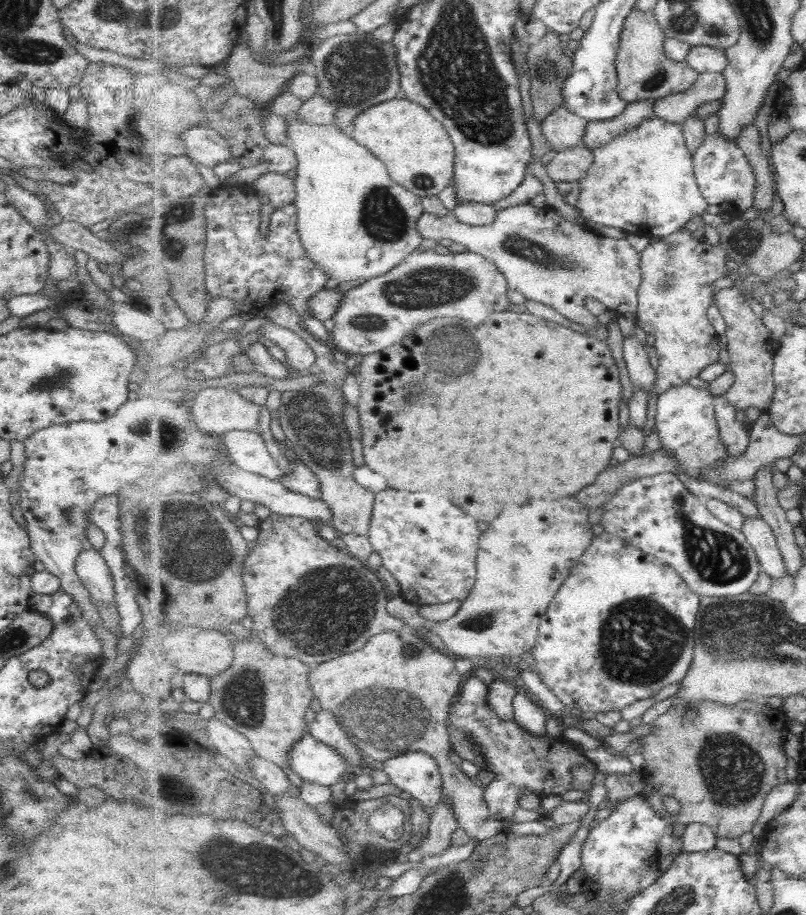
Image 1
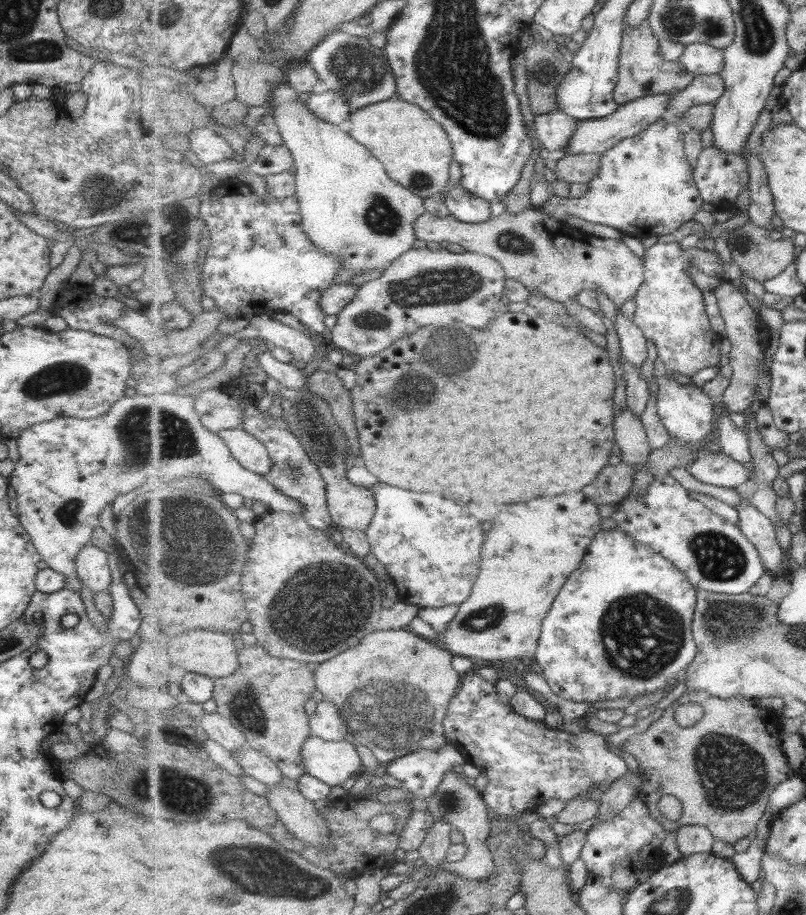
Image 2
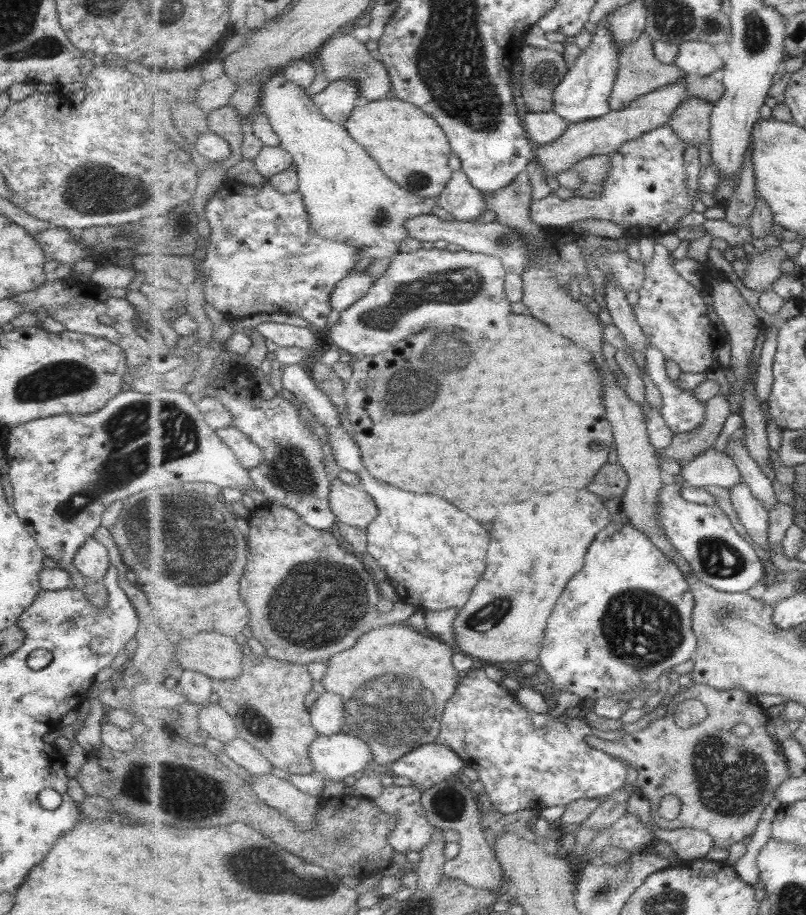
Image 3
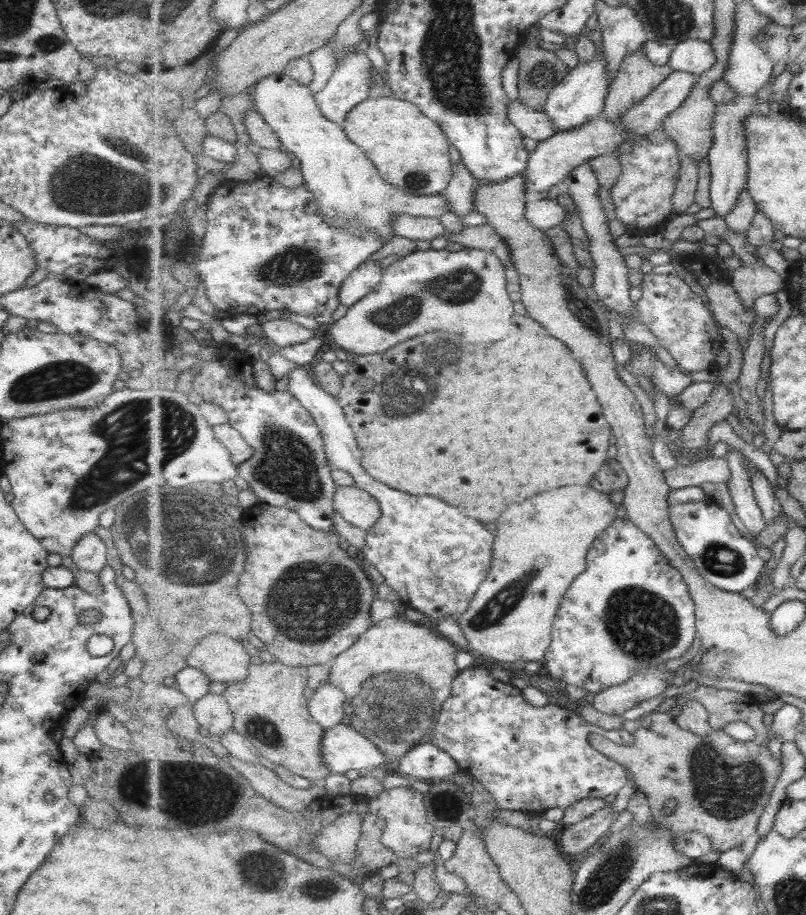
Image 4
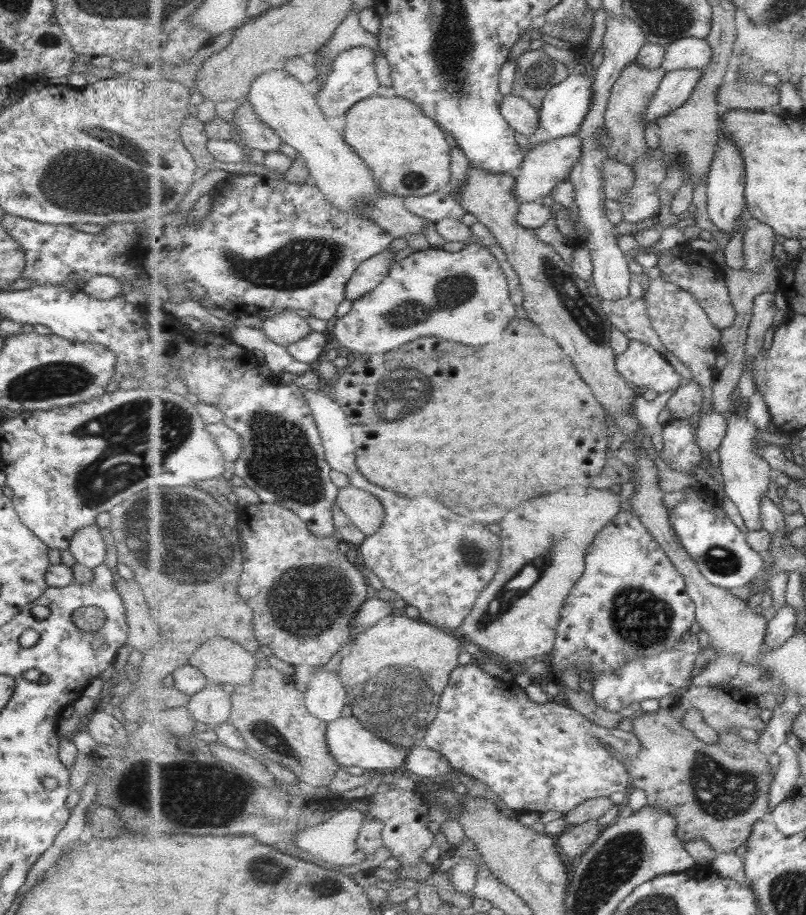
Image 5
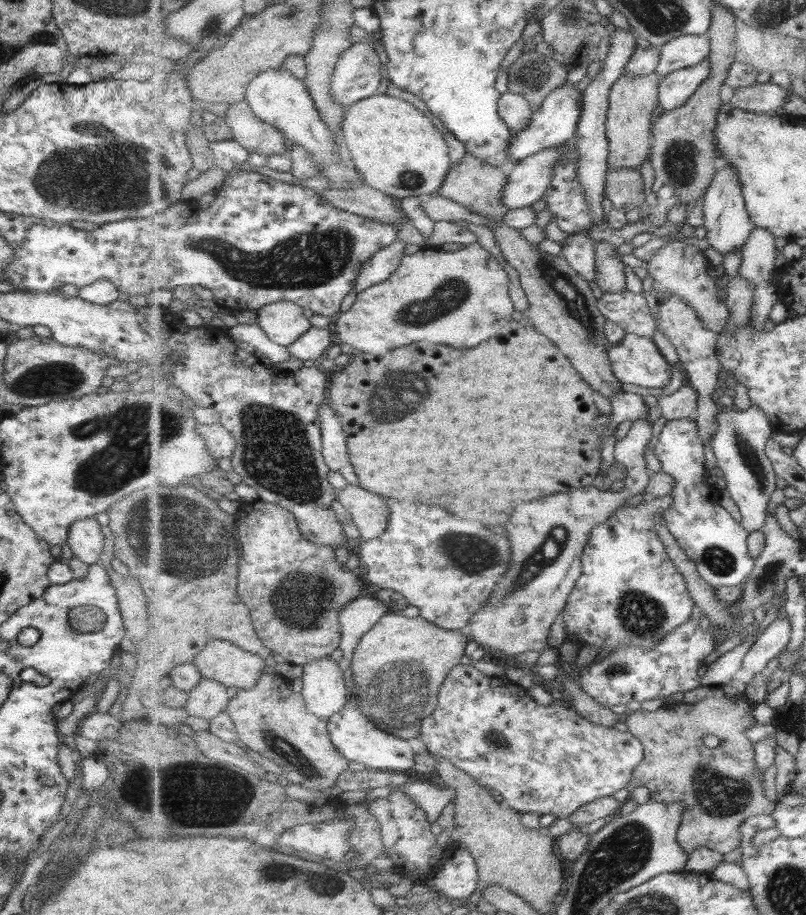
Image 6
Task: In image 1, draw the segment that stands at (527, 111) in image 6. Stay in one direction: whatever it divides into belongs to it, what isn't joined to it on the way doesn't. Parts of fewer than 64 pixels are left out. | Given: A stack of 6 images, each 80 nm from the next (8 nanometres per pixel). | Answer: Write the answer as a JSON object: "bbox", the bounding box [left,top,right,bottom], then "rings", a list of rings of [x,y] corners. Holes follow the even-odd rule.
{"bbox":[541,107,588,152],"rings":[[[567,107],[554,108],[553,112],[542,120],[541,129],[550,148],[556,152],[569,148],[587,146],[585,134],[587,134],[588,118],[583,118]]]}

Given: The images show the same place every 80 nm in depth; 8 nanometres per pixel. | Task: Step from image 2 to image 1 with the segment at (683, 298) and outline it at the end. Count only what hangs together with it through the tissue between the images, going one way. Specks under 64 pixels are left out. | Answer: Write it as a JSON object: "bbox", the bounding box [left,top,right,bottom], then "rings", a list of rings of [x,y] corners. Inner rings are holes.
{"bbox":[636,228,728,435],"rings":[[[684,228],[679,232],[662,236],[649,243],[641,252],[644,277],[640,284],[639,310],[636,324],[645,334],[655,336],[654,347],[658,352],[658,382],[654,394],[647,402],[647,422],[643,433],[648,435],[655,427],[658,398],[674,386],[687,383],[690,378],[699,377],[707,366],[719,362],[719,335],[707,318],[707,310],[715,304],[716,292],[713,282],[727,276],[728,253],[720,244],[712,246],[703,238],[695,239]]]}

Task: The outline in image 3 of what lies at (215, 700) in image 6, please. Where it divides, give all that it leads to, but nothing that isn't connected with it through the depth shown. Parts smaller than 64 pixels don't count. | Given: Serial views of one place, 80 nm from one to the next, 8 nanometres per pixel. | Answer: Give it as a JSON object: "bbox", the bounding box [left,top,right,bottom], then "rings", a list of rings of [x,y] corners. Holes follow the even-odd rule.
{"bbox":[200,703,239,745],"rings":[[[204,703],[200,710],[200,728],[205,730],[211,738],[215,738],[224,745],[239,737],[239,731],[234,718],[217,703]]]}

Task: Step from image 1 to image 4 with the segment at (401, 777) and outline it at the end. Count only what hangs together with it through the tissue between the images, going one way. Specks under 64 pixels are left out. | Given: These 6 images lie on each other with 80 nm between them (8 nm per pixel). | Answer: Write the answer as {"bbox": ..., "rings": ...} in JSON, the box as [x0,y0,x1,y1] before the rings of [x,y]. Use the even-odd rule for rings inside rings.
{"bbox":[395,743,461,781],"rings":[[[421,743],[414,746],[405,756],[397,761],[395,767],[399,774],[406,778],[415,778],[421,781],[449,780],[461,768],[457,761],[442,748],[431,743]]]}

